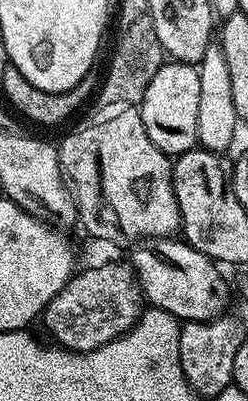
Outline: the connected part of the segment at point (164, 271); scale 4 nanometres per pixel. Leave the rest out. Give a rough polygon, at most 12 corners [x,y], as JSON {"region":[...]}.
{"region":[[186,241],[139,250],[154,309],[183,322],[228,313],[218,265]]}

